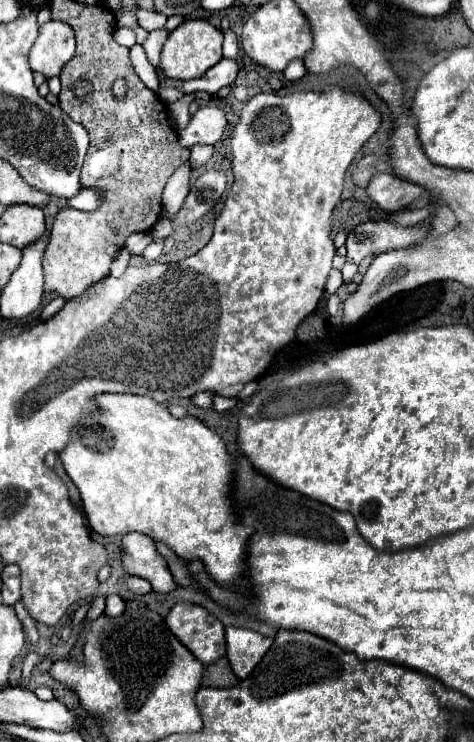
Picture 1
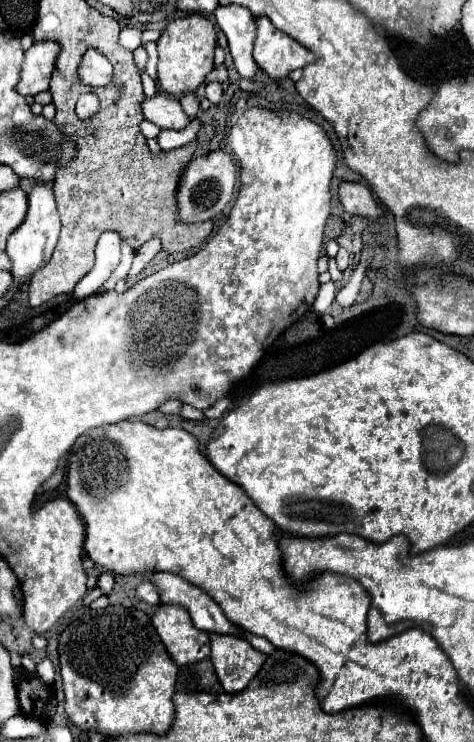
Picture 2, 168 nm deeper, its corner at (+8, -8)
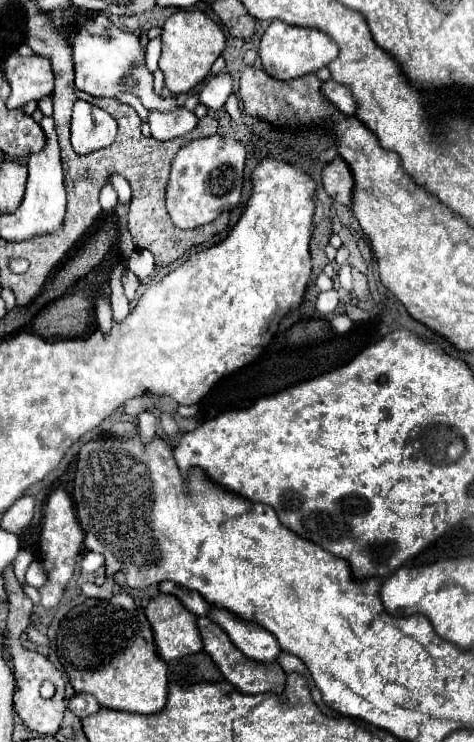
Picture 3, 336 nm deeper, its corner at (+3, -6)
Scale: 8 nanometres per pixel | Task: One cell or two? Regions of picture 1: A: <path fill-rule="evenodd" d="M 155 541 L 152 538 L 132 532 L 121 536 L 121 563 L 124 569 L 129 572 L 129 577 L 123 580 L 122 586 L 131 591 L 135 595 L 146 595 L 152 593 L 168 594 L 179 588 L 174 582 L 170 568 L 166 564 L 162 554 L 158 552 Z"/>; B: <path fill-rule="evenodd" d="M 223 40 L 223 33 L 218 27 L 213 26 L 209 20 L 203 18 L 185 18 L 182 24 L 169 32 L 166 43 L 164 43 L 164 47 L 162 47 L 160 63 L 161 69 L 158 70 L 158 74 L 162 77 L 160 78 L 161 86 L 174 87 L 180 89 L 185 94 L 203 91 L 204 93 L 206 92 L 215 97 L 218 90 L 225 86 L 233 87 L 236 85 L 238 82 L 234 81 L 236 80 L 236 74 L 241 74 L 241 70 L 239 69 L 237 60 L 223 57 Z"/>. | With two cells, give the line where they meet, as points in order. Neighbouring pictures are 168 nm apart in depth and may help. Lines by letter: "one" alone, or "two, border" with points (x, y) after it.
A: two, border (129, 575), (143, 577), (153, 589)
B: two, border (222, 56), (204, 73), (188, 80), (165, 76), (160, 70)

